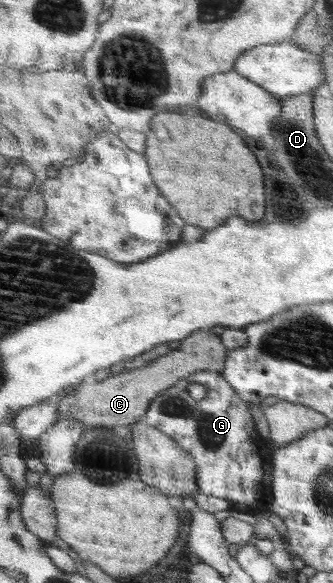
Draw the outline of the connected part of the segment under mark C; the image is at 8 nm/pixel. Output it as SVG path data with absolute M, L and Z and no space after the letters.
M201 329L183 340L178 350L159 357L147 365L133 370L124 370L102 381L88 381L77 387L75 393L61 397L57 402L60 418L75 418L85 428L101 425L127 428L144 420L150 406L162 392L174 387L183 379L201 371L221 371L226 369L230 349L211 329Z

